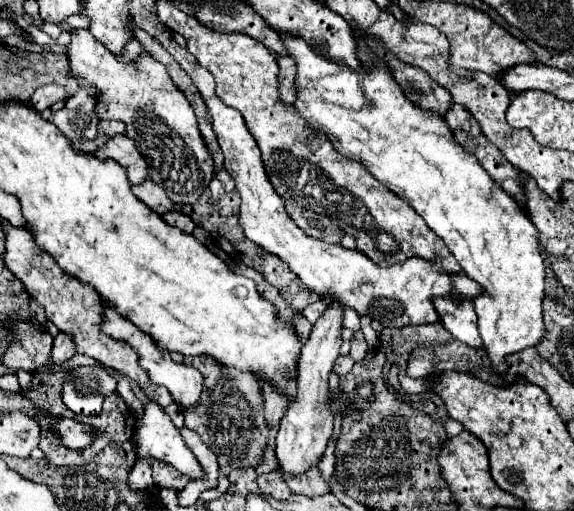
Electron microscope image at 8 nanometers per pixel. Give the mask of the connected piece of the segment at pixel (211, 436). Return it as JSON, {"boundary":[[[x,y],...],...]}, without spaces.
{"boundary":[[[186,355],[186,365],[192,365],[204,375],[204,389],[200,403],[196,407],[182,409],[186,427],[200,433],[202,441],[218,455],[220,471],[230,473],[236,467],[254,467],[268,443],[270,429],[266,427],[262,409],[264,399],[260,393],[260,383],[250,371],[238,371],[218,363],[210,355]]]}

